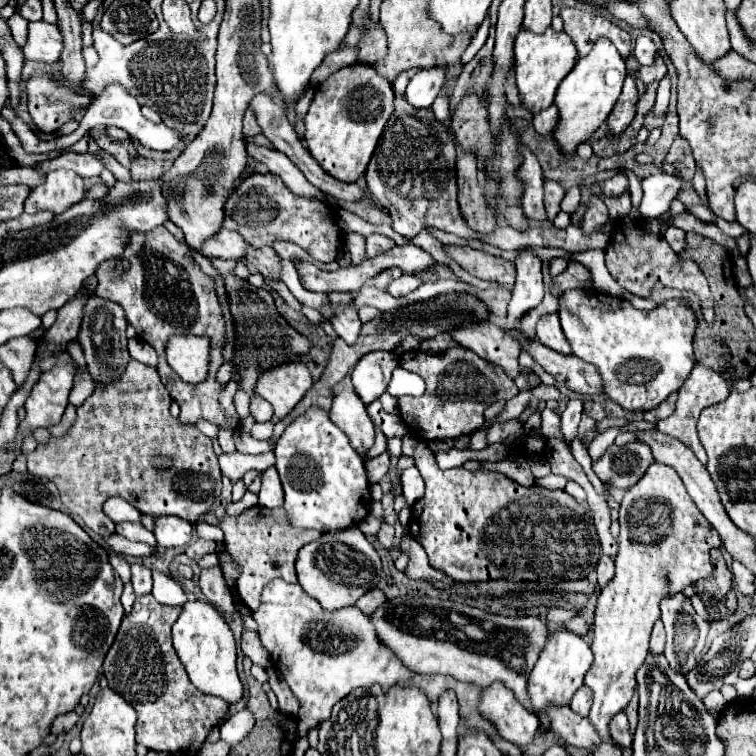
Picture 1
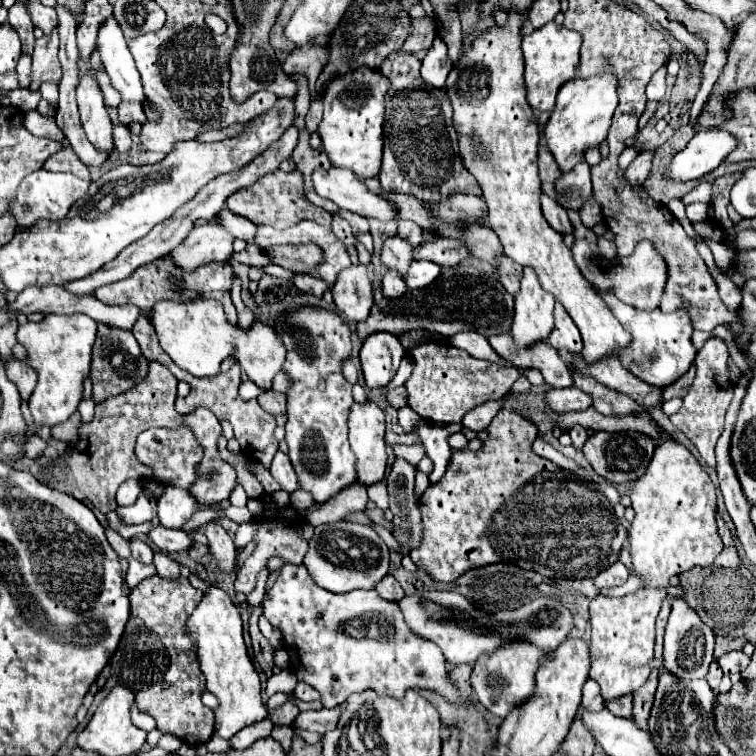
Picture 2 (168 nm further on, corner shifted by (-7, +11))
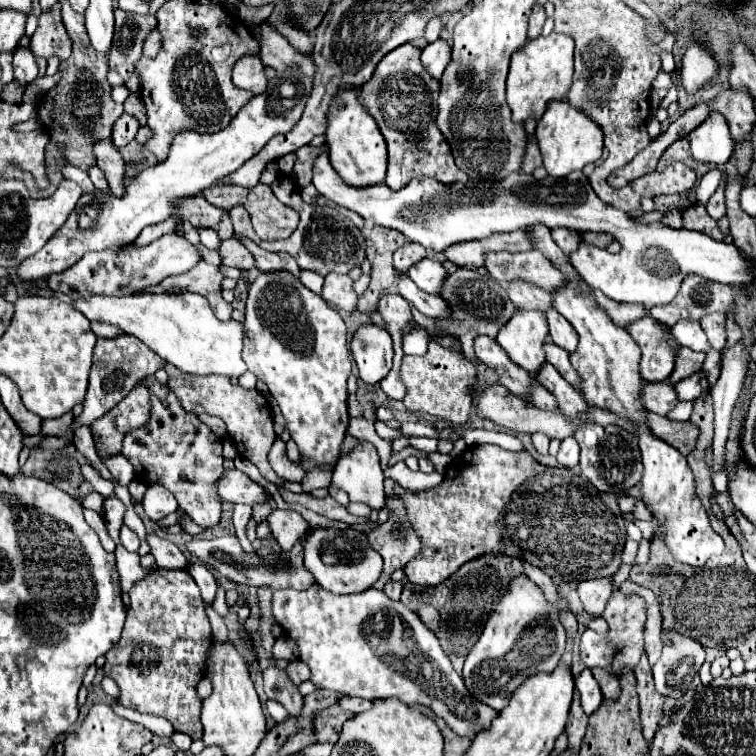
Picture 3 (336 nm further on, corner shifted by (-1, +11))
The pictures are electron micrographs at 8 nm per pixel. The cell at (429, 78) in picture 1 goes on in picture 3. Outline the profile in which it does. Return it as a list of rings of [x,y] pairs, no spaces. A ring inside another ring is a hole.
[[[437,39],[429,43],[421,53],[421,63],[427,69],[427,73],[435,79],[441,79],[445,67],[451,61],[451,45],[443,39]]]

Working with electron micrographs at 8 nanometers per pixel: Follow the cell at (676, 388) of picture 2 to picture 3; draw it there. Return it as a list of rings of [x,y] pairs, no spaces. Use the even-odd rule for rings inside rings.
[[[681,347],[679,349],[679,355],[677,355],[675,369],[673,369],[669,381],[671,383],[677,383],[683,377],[689,377],[689,375],[697,373],[703,367],[703,361],[705,361],[705,353],[693,351],[693,349],[687,349],[687,347]]]

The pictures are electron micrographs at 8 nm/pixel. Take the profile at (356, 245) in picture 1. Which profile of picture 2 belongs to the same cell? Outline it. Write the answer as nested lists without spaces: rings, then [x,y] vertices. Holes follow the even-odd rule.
[[[357,263],[349,269],[343,269],[337,275],[331,293],[339,313],[353,323],[365,321],[365,317],[369,317],[369,309],[373,307],[373,289],[367,265]]]

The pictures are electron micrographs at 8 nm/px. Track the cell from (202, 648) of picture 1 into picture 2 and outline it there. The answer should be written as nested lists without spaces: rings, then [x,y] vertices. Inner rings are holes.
[[[211,585],[207,587],[203,599],[189,615],[187,635],[193,645],[197,645],[197,661],[207,679],[207,691],[219,699],[219,709],[215,711],[215,733],[223,739],[231,739],[239,729],[261,721],[267,717],[265,705],[261,703],[261,683],[259,675],[247,655],[243,643],[241,617],[233,605],[229,593]]]

